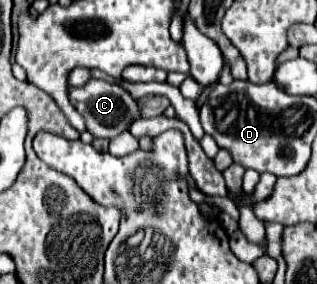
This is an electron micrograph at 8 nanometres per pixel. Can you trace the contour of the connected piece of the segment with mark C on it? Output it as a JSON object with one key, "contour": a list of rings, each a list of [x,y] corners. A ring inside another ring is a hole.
{"contour":[[[91,78],[85,86],[79,88],[69,88],[69,100],[75,106],[75,110],[85,118],[87,132],[91,132],[95,138],[113,138],[127,130],[127,126],[139,118],[139,108],[137,102],[117,84],[105,82],[105,80],[95,80]]]}

